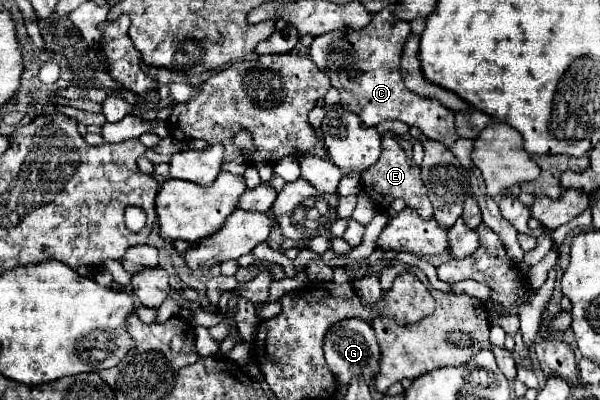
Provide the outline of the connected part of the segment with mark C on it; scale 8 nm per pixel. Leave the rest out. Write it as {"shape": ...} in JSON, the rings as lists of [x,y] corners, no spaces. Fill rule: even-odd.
{"shape":[[[399,22],[391,32],[381,32],[371,26],[365,26],[363,30],[343,30],[343,34],[325,34],[323,38],[313,40],[309,48],[309,56],[321,70],[327,70],[327,76],[331,78],[331,86],[335,86],[341,94],[341,106],[349,112],[359,114],[365,126],[377,126],[383,120],[401,120],[407,126],[419,128],[429,140],[439,140],[447,148],[451,148],[453,154],[459,158],[461,166],[471,174],[471,190],[475,200],[479,202],[483,222],[503,240],[509,258],[513,262],[519,262],[523,258],[523,250],[517,242],[517,230],[507,220],[503,220],[495,200],[483,194],[483,176],[469,158],[473,150],[473,140],[465,140],[457,136],[454,125],[455,113],[441,106],[439,100],[419,98],[417,94],[411,94],[403,86],[403,78],[399,74],[399,60],[409,32],[411,32],[409,24]]]}

